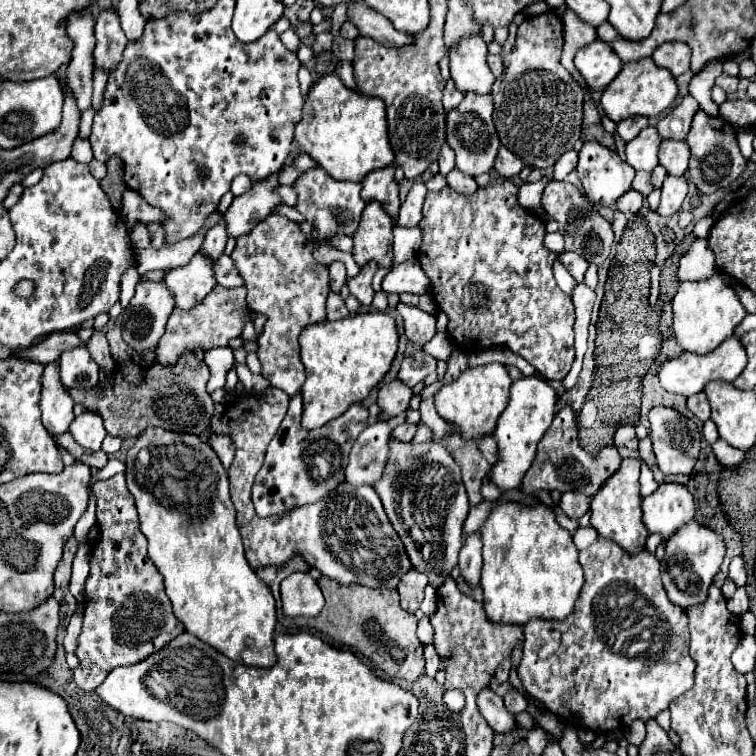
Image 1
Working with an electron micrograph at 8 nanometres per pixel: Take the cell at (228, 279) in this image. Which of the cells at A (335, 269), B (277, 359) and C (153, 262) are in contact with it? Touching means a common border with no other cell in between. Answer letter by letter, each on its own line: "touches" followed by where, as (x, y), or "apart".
A: apart
B: touches (236, 269)
C: apart

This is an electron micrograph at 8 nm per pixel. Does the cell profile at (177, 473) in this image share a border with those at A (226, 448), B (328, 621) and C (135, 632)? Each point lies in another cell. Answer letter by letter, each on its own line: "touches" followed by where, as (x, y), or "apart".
A: touches (217, 456)
B: touches (271, 593)
C: touches (148, 555)

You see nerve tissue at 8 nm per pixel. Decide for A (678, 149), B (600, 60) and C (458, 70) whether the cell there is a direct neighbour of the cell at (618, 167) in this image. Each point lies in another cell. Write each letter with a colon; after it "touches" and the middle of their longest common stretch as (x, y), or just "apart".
A: apart
B: apart
C: apart

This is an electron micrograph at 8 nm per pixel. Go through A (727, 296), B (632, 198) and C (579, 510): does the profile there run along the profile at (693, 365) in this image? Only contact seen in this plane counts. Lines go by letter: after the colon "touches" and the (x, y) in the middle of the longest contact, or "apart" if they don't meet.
A: touches (710, 351)
B: apart
C: apart

